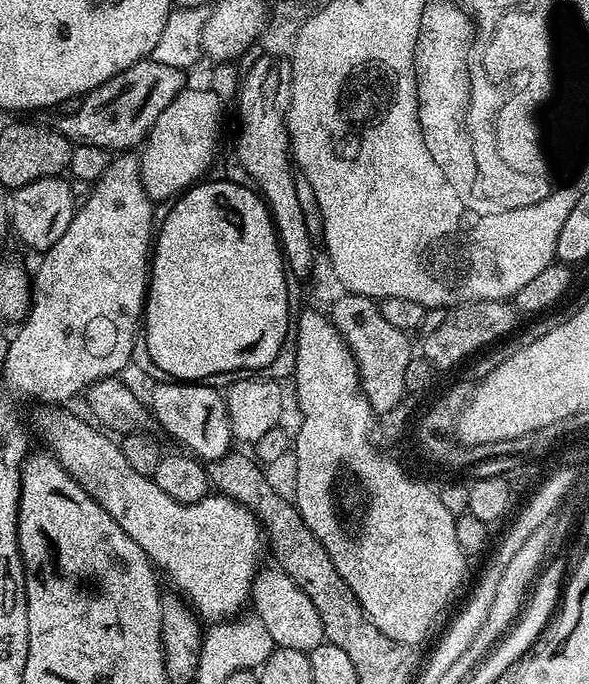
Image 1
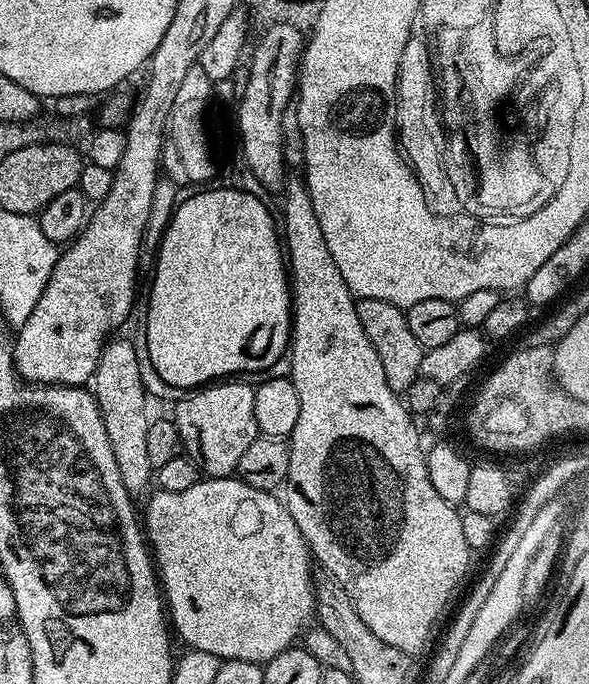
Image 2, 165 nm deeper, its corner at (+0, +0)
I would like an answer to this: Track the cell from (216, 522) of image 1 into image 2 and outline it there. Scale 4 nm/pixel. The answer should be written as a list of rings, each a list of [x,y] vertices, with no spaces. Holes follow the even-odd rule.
[[[201,478],[197,480],[190,490],[181,492],[162,492],[159,490],[151,493],[150,499],[142,508],[142,528],[146,533],[147,543],[150,545],[151,555],[154,557],[155,567],[158,569],[158,580],[162,585],[162,596],[166,601],[166,612],[170,617],[171,627],[185,640],[189,649],[205,651],[226,660],[249,660],[255,664],[263,665],[282,654],[287,648],[293,647],[301,639],[308,619],[313,619],[316,610],[316,593],[312,568],[314,560],[308,551],[308,543],[302,538],[302,530],[290,518],[283,499],[274,498],[271,491],[264,491],[250,486],[239,478]]]

